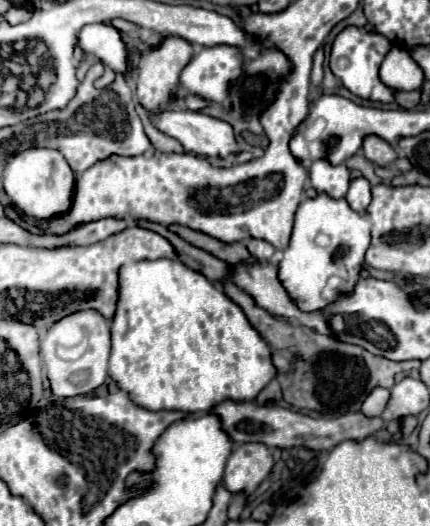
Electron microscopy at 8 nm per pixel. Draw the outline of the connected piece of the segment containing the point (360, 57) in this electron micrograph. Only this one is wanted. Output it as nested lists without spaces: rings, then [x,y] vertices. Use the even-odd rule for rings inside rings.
[[[346,26],[332,44],[332,52],[330,52],[330,70],[332,74],[356,96],[364,98],[364,100],[372,100],[372,102],[384,102],[390,104],[394,102],[394,90],[388,88],[382,80],[380,80],[380,66],[386,58],[386,54],[392,50],[392,42],[378,34],[378,32],[370,32],[366,28],[358,28],[358,26]],[[338,58],[346,58],[348,64],[346,66],[338,66]]]

